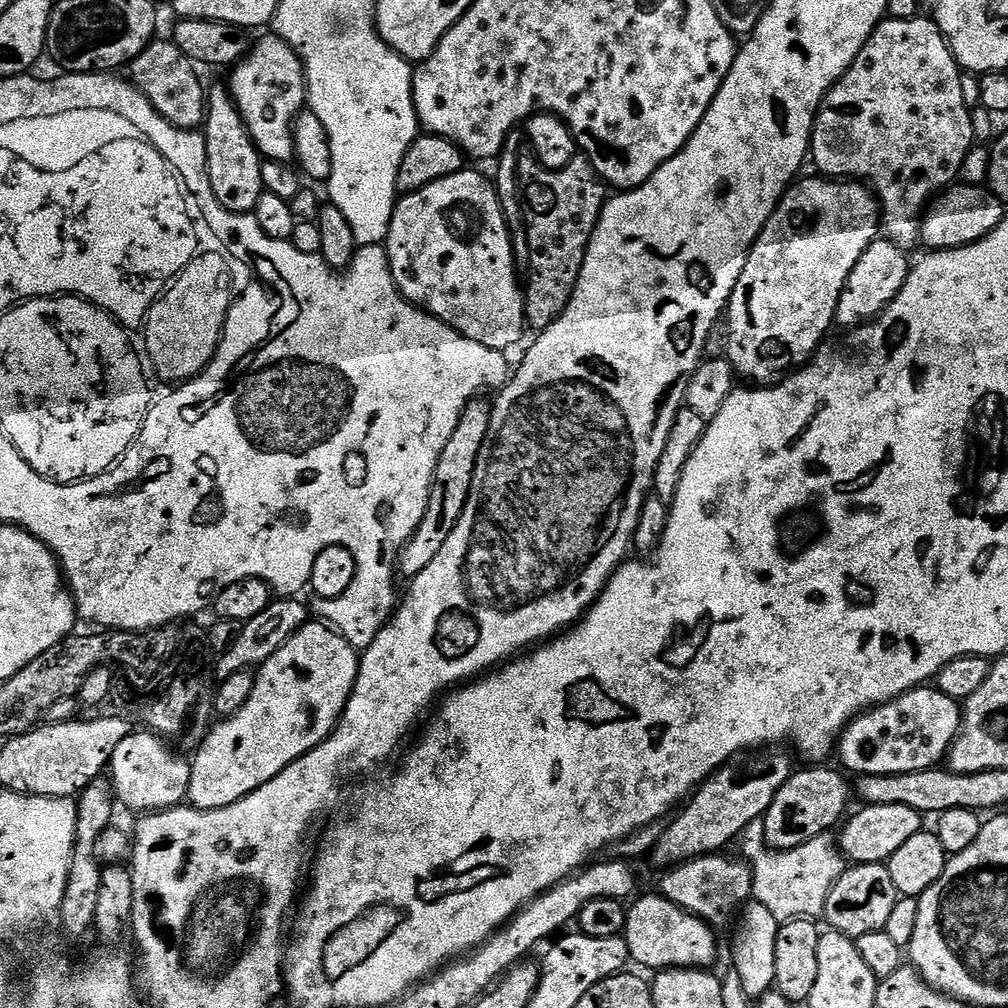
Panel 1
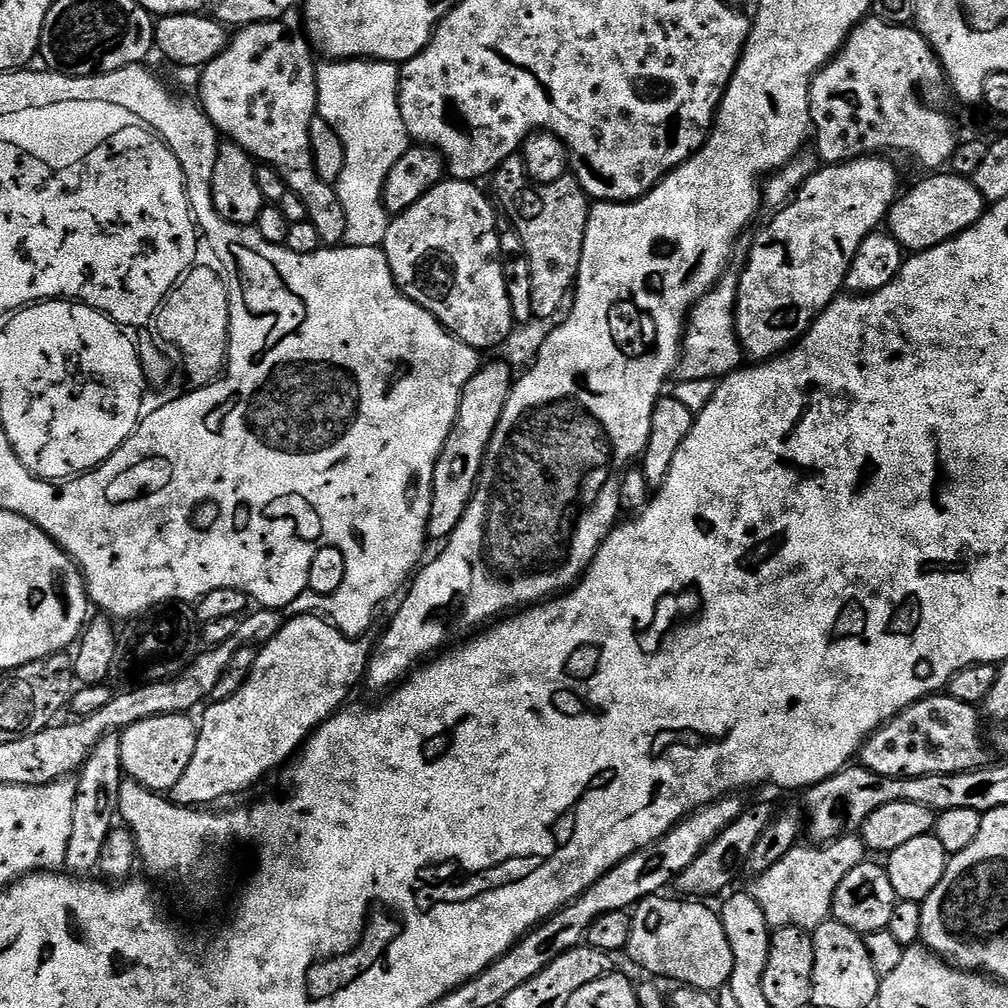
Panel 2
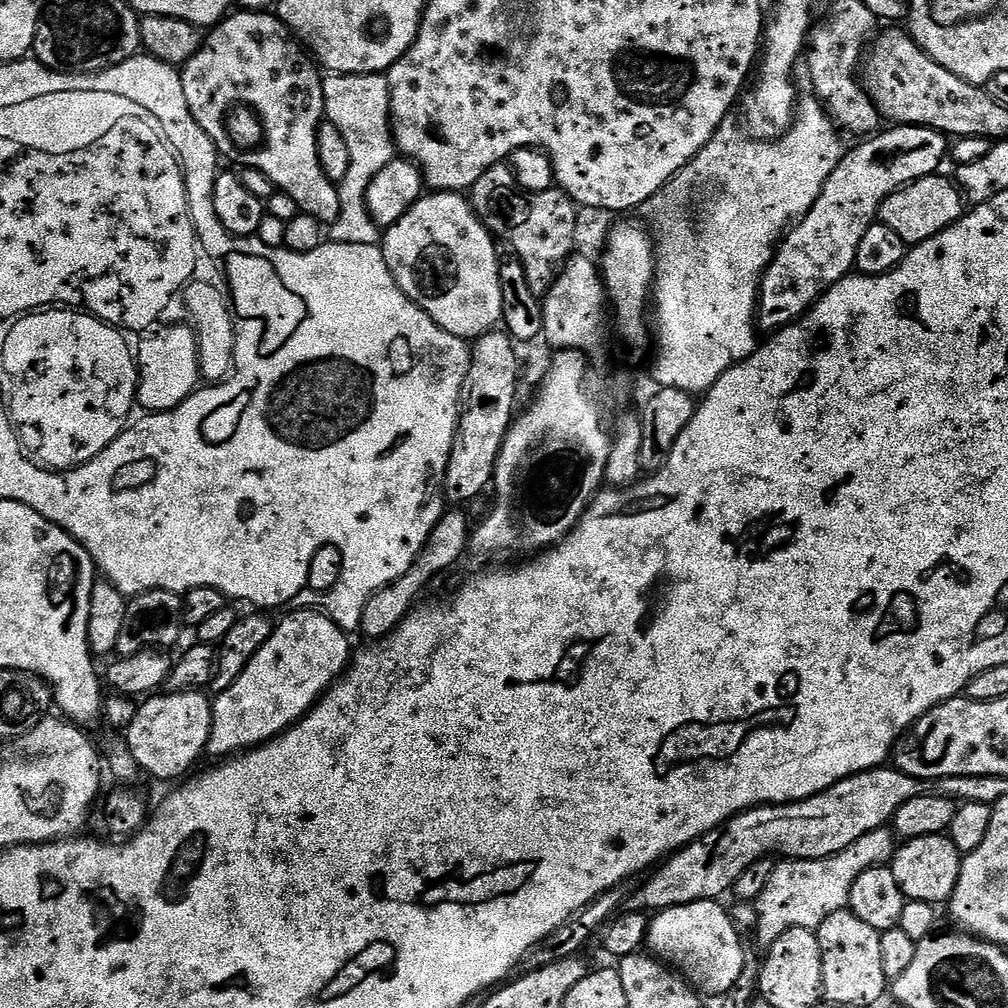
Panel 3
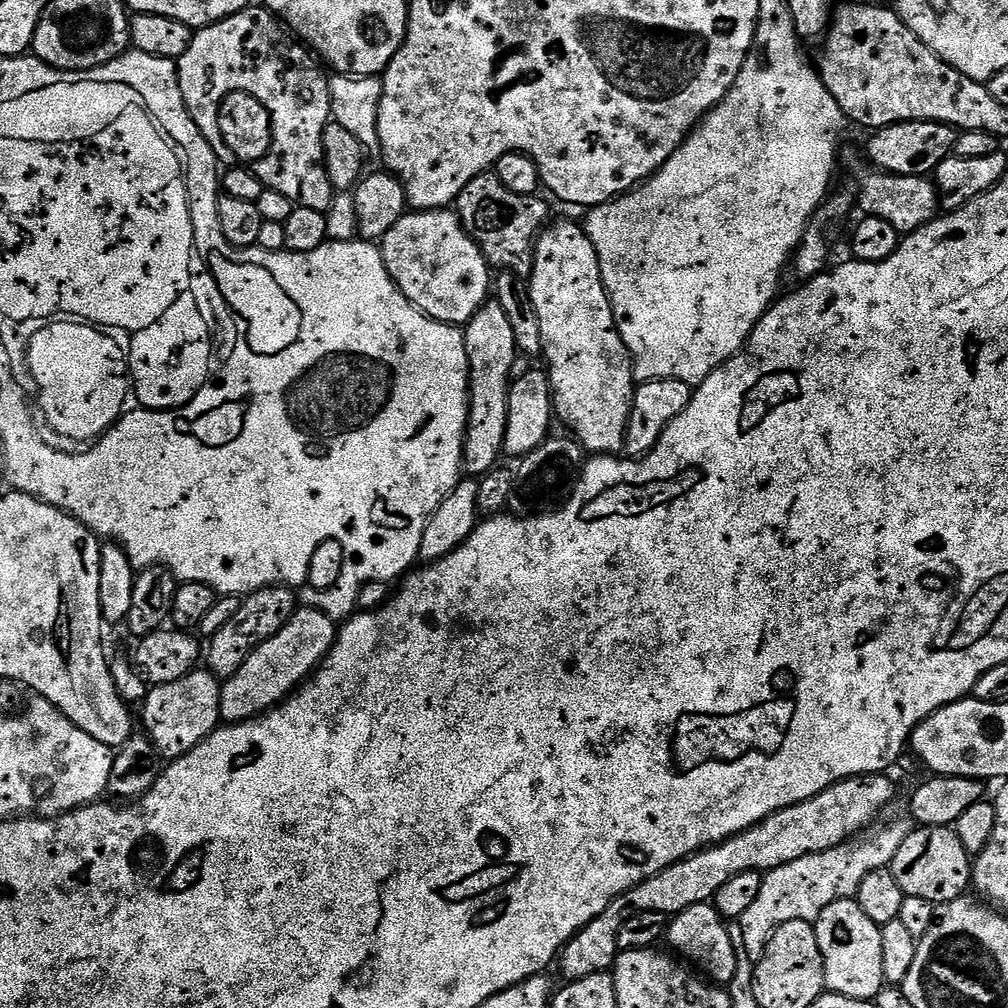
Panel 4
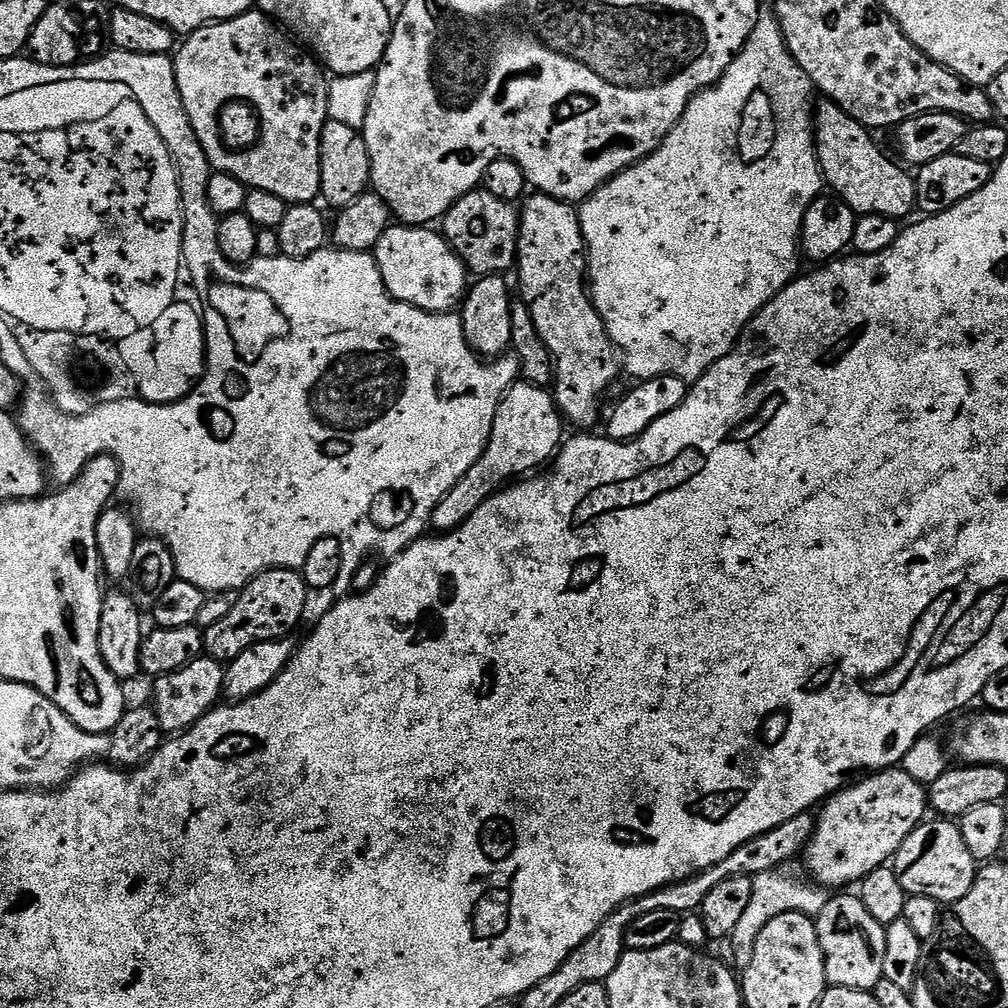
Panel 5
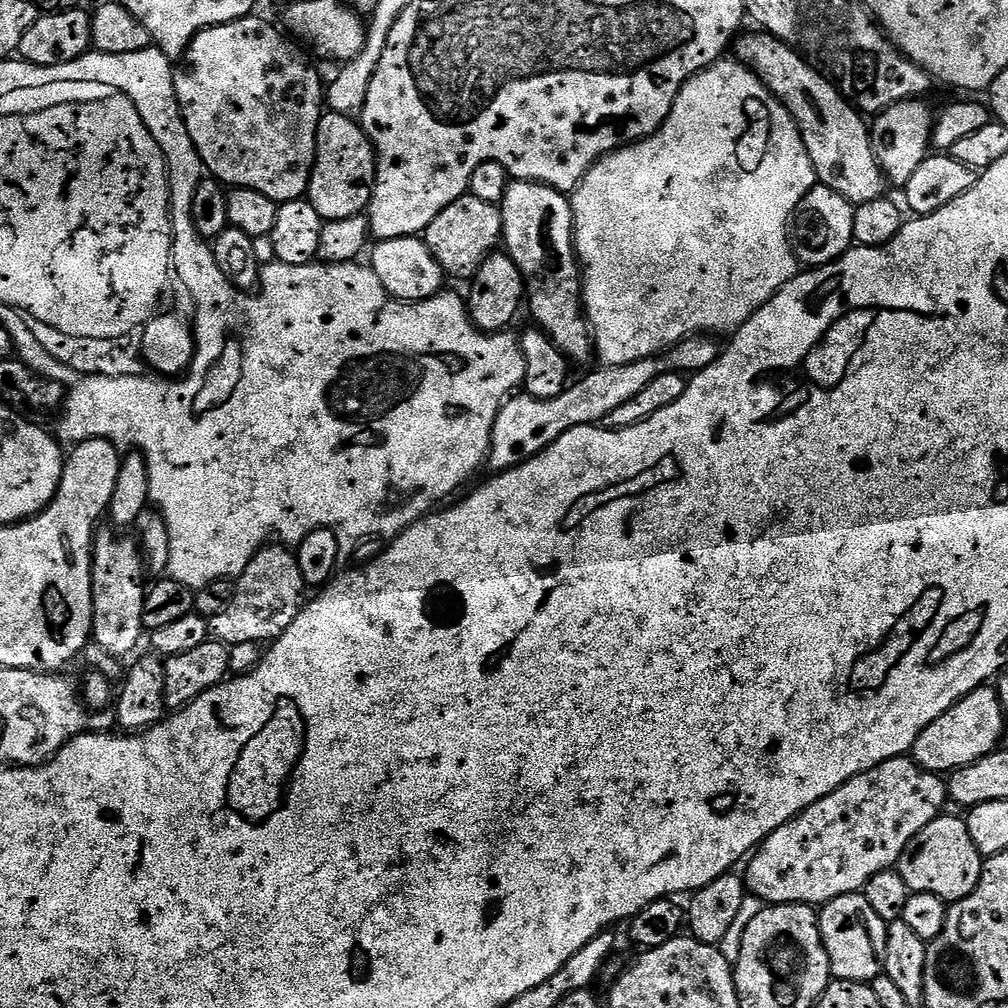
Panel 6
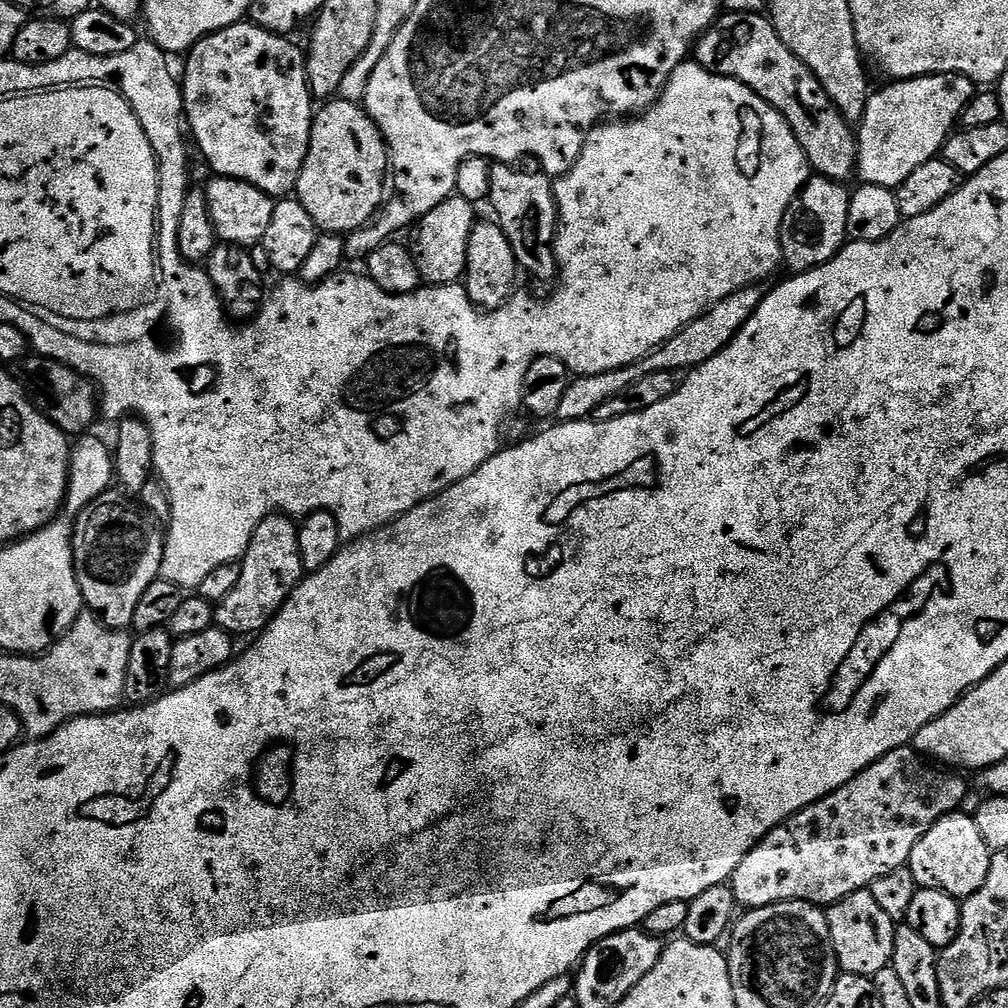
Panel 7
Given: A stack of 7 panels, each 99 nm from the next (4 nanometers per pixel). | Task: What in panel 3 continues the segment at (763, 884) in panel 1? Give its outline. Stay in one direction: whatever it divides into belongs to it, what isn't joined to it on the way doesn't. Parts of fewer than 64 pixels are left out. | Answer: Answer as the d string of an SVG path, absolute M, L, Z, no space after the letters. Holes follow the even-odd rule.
M891 827L870 830L870 834L862 834L858 842L846 846L833 856L817 860L785 859L773 867L770 882L766 882L766 890L754 902L757 922L754 925L756 940L761 949L767 950L786 930L795 928L811 928L818 930L830 914L838 914L848 908L850 890L854 890L854 882L866 870L891 865L898 847L897 837Z

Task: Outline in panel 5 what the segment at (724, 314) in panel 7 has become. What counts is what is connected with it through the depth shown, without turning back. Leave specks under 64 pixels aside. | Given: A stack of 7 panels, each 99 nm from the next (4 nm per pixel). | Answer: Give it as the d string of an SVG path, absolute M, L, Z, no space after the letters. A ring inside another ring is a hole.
M525 380L515 381L500 400L484 453L474 466L470 466L466 475L454 482L442 502L434 506L431 527L440 534L453 532L470 518L470 514L474 514L474 510L478 510L478 506L482 506L482 502L496 495L513 478L524 478L543 469L555 457L565 439L564 426L566 420L548 388L539 388Z

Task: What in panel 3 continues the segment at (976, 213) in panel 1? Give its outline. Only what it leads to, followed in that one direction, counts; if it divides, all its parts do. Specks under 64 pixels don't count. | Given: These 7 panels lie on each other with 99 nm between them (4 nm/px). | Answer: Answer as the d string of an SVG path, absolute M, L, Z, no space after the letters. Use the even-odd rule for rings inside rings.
M944 174L918 178L905 188L890 194L882 203L878 213L879 223L890 226L902 238L902 242L915 246L926 242L926 238L934 238L942 230L946 230L954 222L958 222L966 211L963 192Z

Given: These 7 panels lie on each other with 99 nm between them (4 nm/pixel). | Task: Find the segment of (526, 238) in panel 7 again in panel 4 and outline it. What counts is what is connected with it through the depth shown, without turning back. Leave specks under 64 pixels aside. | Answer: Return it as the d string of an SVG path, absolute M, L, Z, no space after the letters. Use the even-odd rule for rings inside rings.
M552 222L536 237L528 293L538 314L538 326L542 326L542 360L548 363L546 380L552 383L550 399L555 417L571 428L587 453L619 453L635 392L632 356L616 329L594 242L579 223Z

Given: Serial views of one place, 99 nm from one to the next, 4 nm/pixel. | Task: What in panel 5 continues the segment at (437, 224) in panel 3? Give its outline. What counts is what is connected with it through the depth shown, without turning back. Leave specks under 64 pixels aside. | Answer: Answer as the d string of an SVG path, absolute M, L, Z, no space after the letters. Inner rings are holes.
M389 226L386 230L386 234L382 234L382 238L378 238L378 246L374 249L374 255L376 258L376 265L378 270L382 274L382 282L386 286L388 293L394 297L396 300L401 300L406 302L410 306L415 308L421 308L427 312L452 312L453 309L463 301L466 295L466 289L470 284L470 273L467 268L464 267L464 263L460 261L460 255L457 254L453 248L448 245L447 240L444 239L443 235L439 231L433 230L428 226Z

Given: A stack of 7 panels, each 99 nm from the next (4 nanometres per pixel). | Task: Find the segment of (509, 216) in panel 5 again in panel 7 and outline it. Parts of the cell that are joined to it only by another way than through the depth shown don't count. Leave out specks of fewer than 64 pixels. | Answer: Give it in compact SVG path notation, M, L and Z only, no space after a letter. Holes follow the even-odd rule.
M453 194L449 200L443 200L438 206L434 206L434 210L430 210L430 214L426 214L421 220L416 221L410 232L412 235L410 247L414 262L418 266L418 274L425 285L455 284L465 279L466 254L470 250L470 236L478 223L476 212L477 209L470 202L466 202L466 198Z

